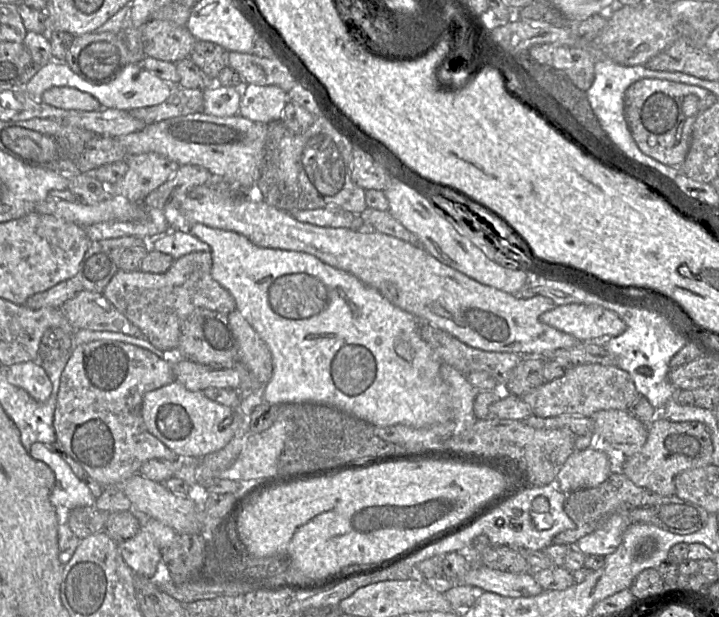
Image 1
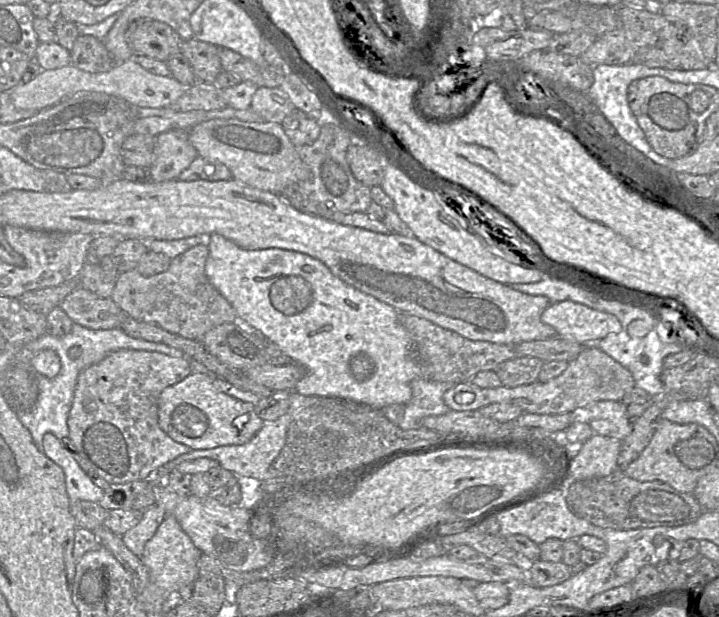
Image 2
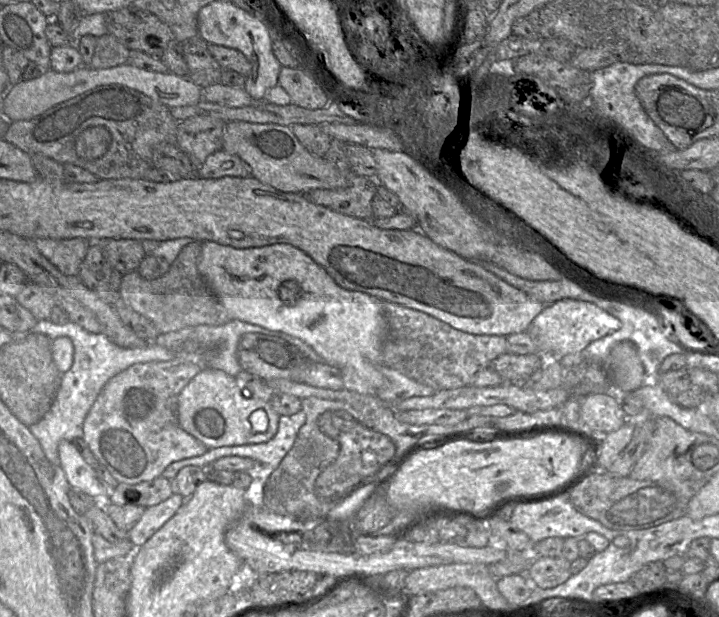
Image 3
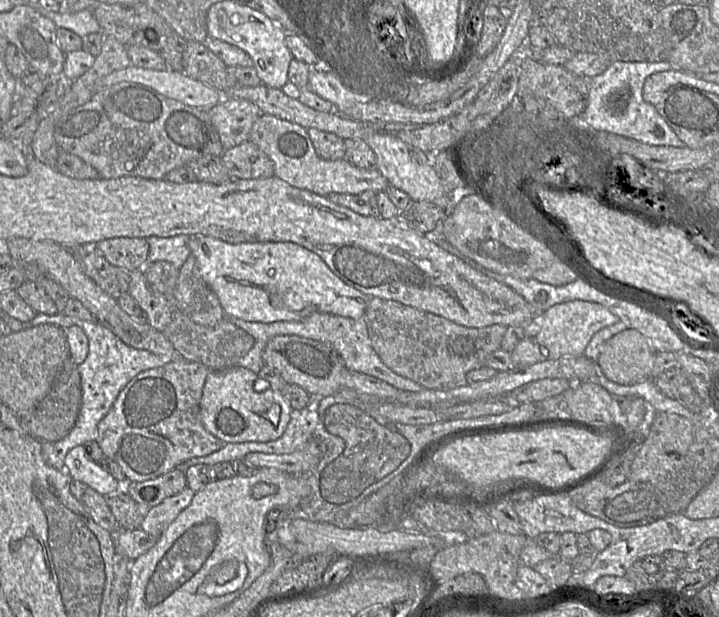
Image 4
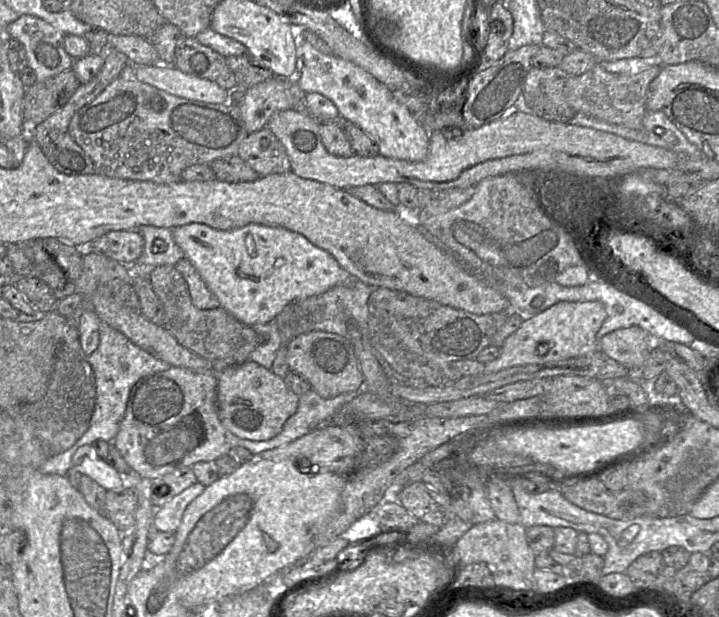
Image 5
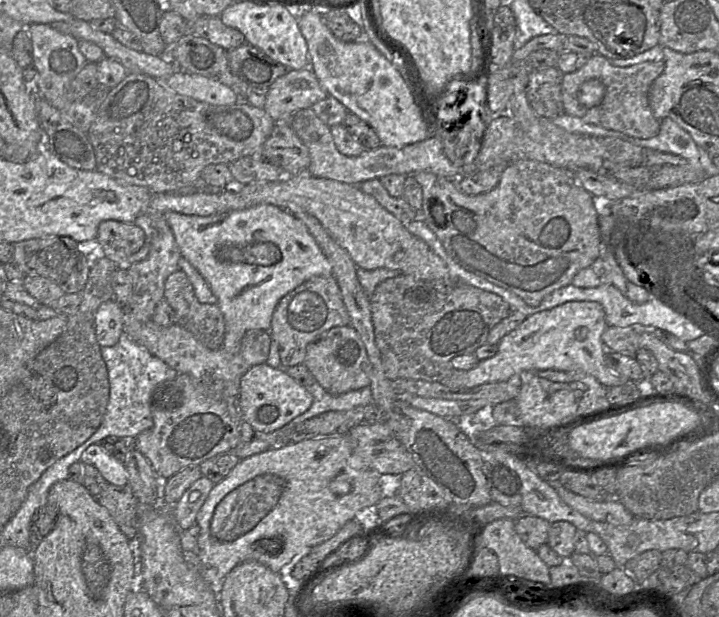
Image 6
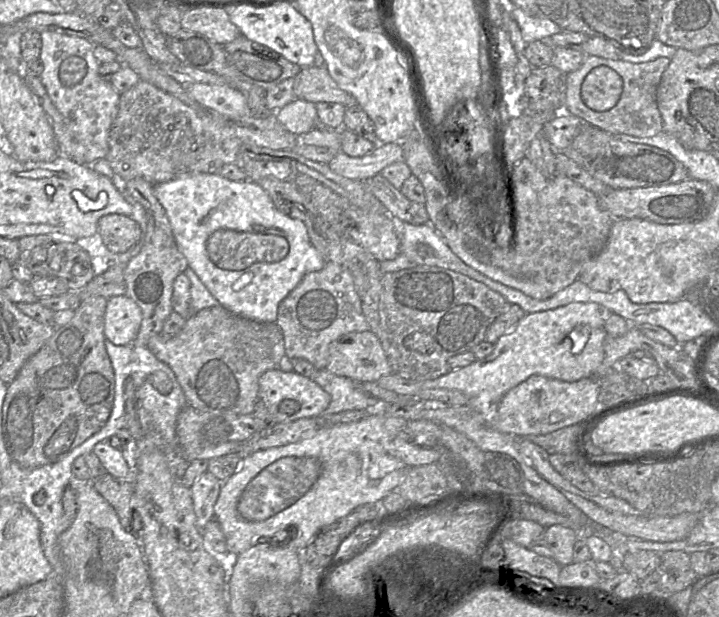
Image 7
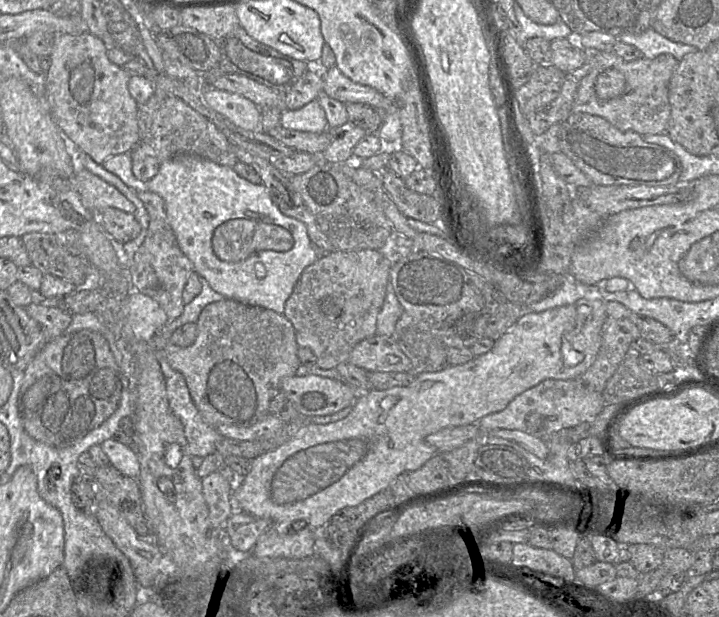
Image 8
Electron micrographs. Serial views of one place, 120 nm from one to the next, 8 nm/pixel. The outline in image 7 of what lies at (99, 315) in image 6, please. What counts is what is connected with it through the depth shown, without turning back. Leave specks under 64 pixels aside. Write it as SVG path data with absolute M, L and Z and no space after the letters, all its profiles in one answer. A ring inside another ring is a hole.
M126 294L109 298L105 311L105 338L115 345L132 344L142 318L140 307Z

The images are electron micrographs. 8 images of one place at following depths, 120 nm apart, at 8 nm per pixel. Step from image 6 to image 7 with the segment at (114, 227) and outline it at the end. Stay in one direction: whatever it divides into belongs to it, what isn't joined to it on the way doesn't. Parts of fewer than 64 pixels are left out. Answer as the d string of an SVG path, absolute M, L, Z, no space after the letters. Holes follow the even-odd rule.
M108 214L99 219L98 233L109 251L121 254L138 243L141 228L130 216Z

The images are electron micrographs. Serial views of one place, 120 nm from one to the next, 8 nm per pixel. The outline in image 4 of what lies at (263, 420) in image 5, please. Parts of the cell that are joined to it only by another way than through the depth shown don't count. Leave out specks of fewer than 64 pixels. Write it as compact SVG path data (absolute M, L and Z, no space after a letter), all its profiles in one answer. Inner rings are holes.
M244 367L212 370L207 376L200 402L203 425L225 443L277 440L286 430L293 409L280 390L269 387L268 381Z

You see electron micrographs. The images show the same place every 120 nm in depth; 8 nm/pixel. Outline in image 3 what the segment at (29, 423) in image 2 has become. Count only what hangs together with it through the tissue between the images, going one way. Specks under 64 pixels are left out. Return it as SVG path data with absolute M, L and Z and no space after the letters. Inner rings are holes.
M48 319L39 320L28 330L30 334L45 334L54 340L68 337L74 346L74 358L71 368L62 374L61 383L49 411L37 423L29 427L39 441L46 457L60 465L58 446L63 440L72 441L82 438L86 416L107 382L128 367L137 363L167 361L177 355L177 350L165 348L155 342L147 347L124 348L113 343L104 333L92 333L73 321L58 325Z

